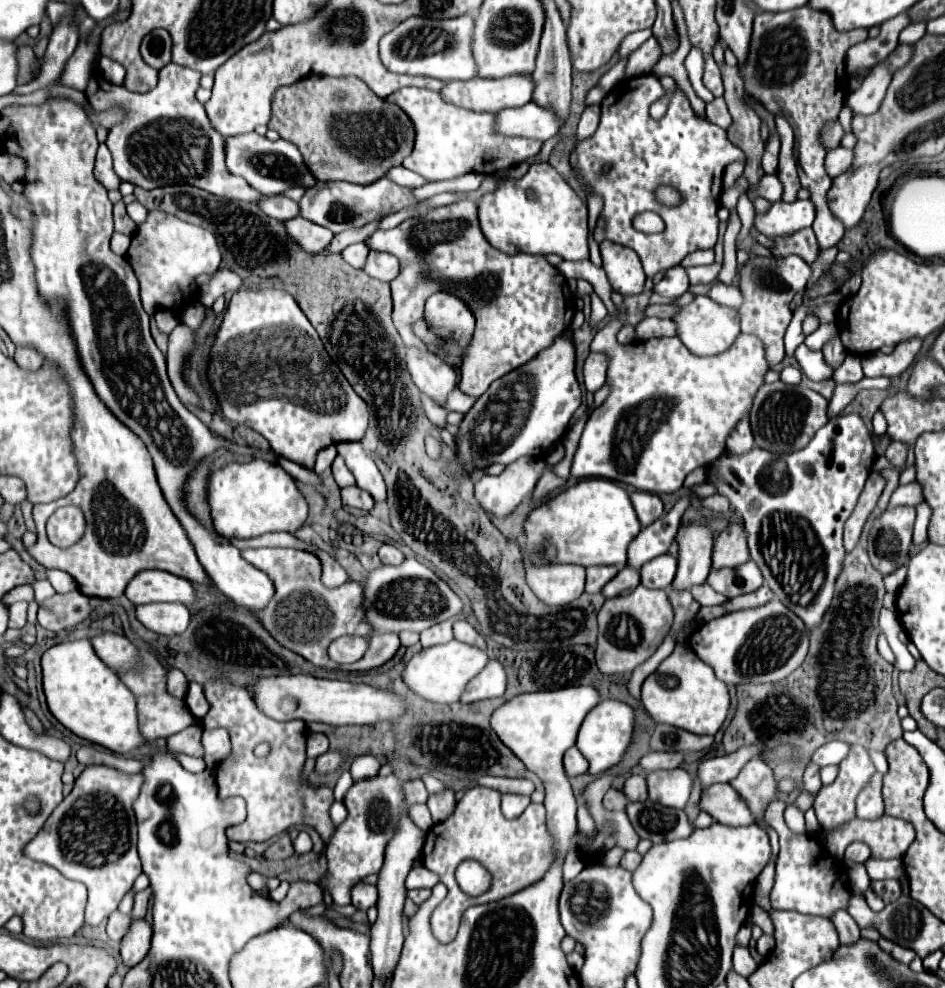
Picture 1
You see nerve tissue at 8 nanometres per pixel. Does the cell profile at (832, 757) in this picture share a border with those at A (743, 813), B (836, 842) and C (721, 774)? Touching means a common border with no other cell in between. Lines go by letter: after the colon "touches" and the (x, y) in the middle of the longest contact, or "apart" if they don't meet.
A: apart
B: apart
C: apart

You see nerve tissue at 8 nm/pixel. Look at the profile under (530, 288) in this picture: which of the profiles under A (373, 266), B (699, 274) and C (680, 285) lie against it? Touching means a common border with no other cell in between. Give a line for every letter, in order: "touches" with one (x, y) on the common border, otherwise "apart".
A: touches (391, 254)
B: apart
C: apart

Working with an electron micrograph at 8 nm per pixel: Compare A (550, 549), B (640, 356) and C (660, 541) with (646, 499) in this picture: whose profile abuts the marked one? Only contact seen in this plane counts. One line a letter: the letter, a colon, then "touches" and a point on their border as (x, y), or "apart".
A: touches (635, 510)
B: touches (645, 490)
C: touches (653, 522)

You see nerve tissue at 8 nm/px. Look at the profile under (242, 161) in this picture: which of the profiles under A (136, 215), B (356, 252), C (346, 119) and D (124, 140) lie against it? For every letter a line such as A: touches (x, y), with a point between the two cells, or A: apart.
A: apart
B: apart
C: touches (302, 157)
D: touches (236, 174)

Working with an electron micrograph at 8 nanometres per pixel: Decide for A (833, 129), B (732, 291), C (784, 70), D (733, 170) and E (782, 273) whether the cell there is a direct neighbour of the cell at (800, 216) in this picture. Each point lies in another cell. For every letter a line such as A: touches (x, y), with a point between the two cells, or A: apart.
A: apart
B: apart
C: touches (815, 210)
D: apart
E: apart

